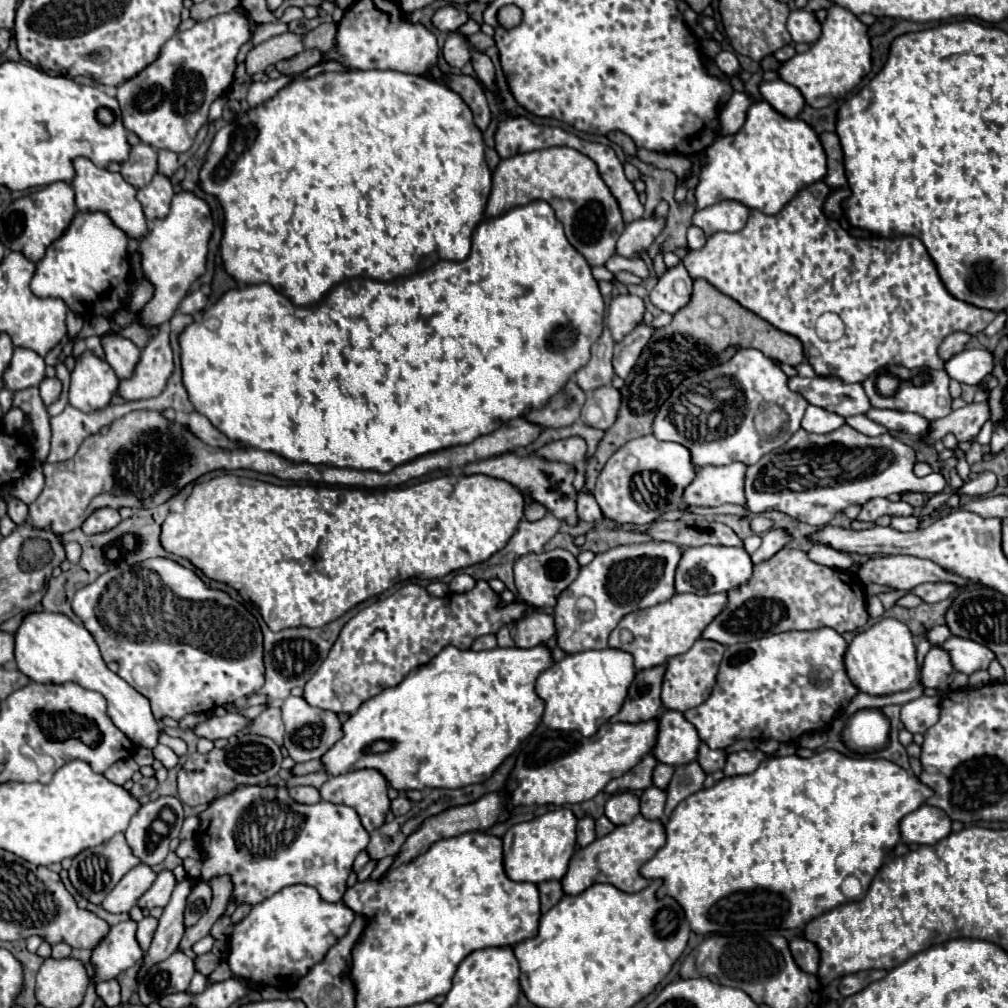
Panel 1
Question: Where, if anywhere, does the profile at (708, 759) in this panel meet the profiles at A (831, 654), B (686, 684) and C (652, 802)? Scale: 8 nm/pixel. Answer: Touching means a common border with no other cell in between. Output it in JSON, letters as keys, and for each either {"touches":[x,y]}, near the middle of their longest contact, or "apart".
{"A":{"touches":[711,748]},"B":"apart","C":"apart"}

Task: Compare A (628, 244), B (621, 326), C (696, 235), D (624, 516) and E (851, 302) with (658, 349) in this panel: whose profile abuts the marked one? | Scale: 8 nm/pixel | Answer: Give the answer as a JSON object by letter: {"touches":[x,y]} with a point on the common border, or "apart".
{"A":"apart","B":"apart","C":"apart","D":{"touches":[613,452]},"E":{"touches":[754,313]}}

